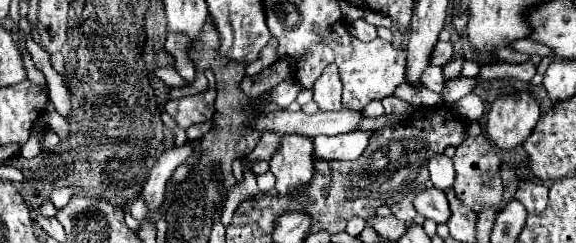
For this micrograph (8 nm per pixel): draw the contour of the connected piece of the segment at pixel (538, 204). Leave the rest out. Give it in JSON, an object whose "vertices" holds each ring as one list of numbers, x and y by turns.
{"vertices":[[525,179,519,181,515,199,523,203,527,213,541,213,547,207,547,187,541,183,529,183,525,185]]}

